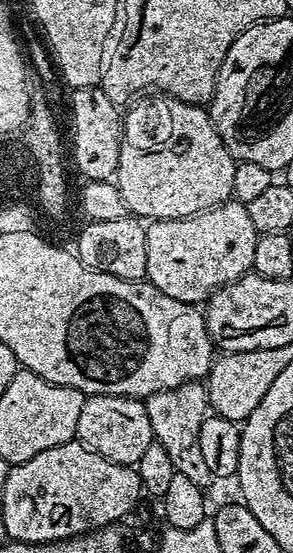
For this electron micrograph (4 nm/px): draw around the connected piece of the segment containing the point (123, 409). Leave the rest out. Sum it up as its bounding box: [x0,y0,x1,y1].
[76,396,155,466]

